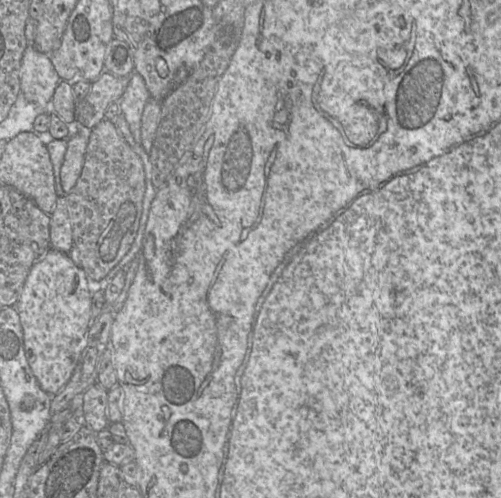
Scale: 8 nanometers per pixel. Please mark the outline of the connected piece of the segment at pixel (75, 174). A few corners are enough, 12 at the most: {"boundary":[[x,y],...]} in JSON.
{"boundary":[[73,126],[60,169],[65,195],[84,163],[88,131]]}

